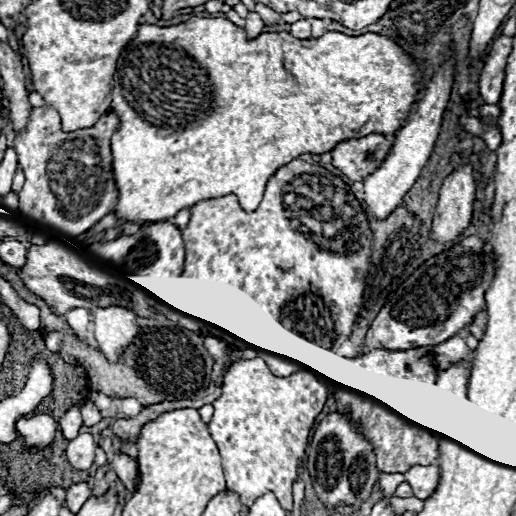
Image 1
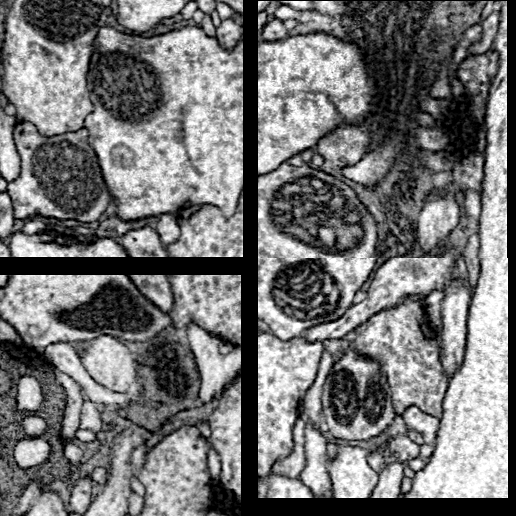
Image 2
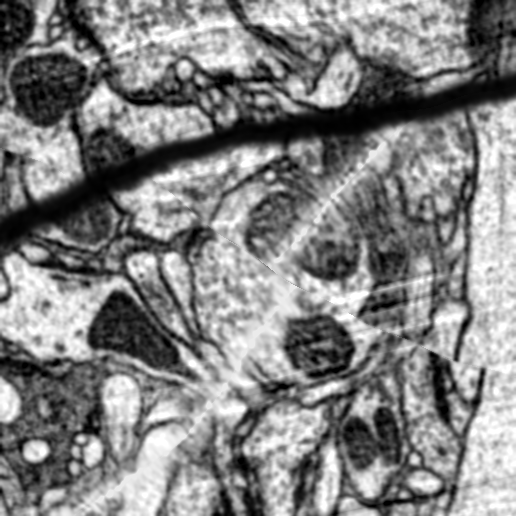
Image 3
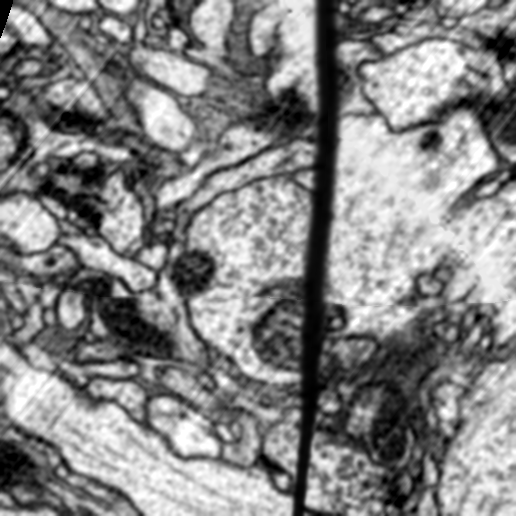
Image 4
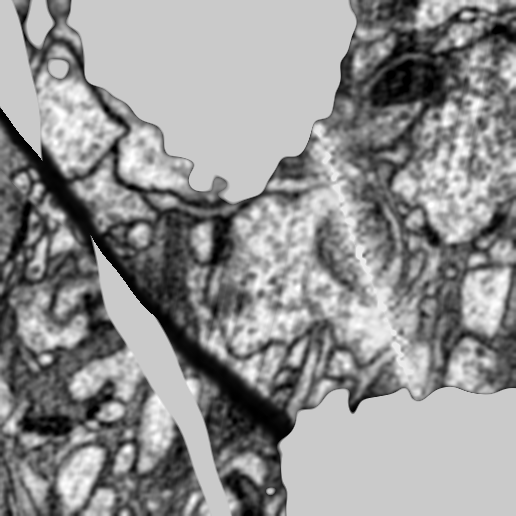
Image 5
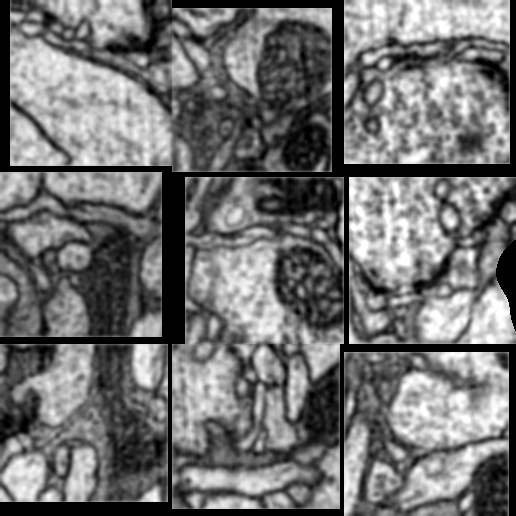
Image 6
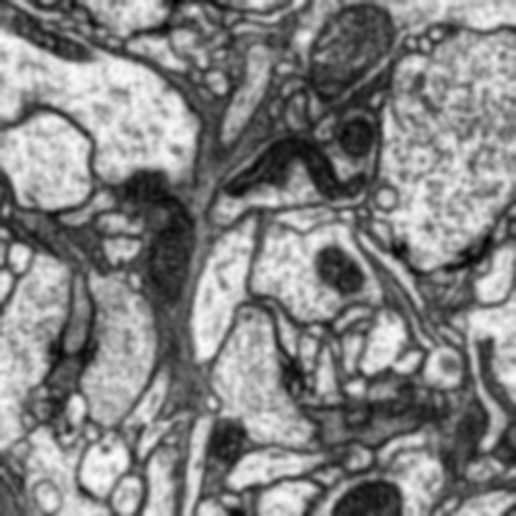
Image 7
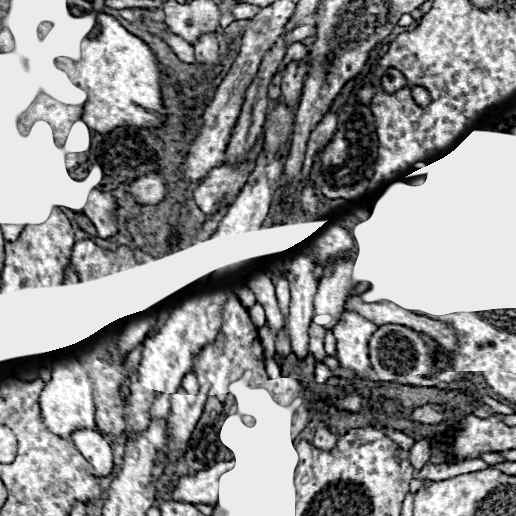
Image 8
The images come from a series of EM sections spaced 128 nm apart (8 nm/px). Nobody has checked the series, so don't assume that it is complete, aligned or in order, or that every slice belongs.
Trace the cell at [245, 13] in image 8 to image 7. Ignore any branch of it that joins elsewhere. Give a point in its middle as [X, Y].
[187, 43]

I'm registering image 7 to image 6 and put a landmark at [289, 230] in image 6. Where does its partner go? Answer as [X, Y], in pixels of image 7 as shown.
[319, 210]

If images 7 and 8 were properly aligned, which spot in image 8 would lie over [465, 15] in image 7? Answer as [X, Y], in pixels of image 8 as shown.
[469, 0]

